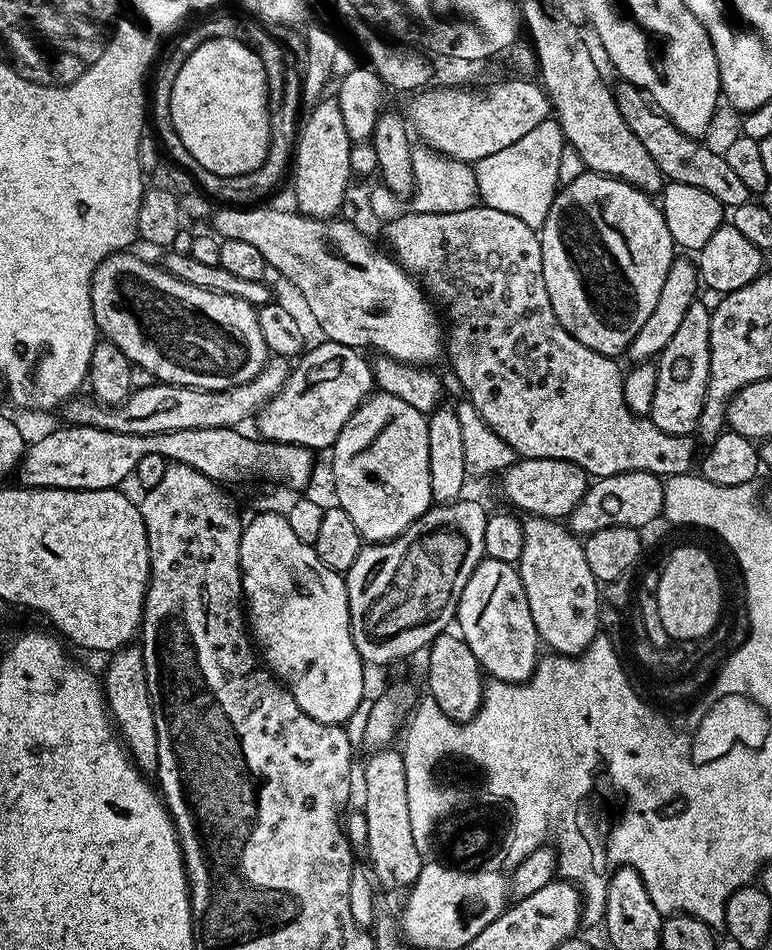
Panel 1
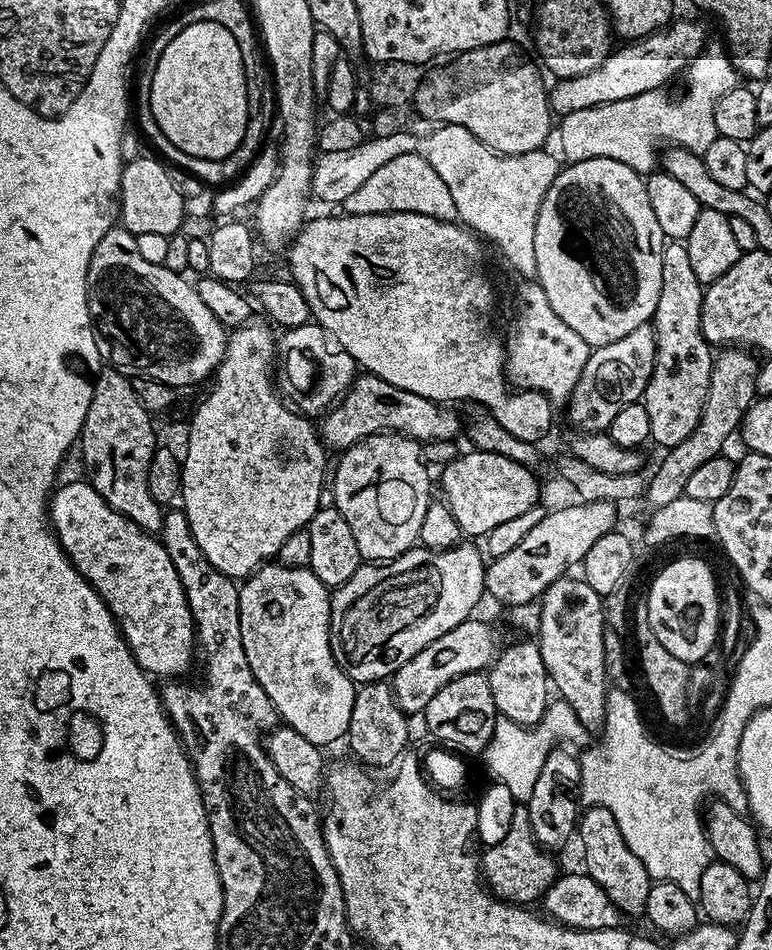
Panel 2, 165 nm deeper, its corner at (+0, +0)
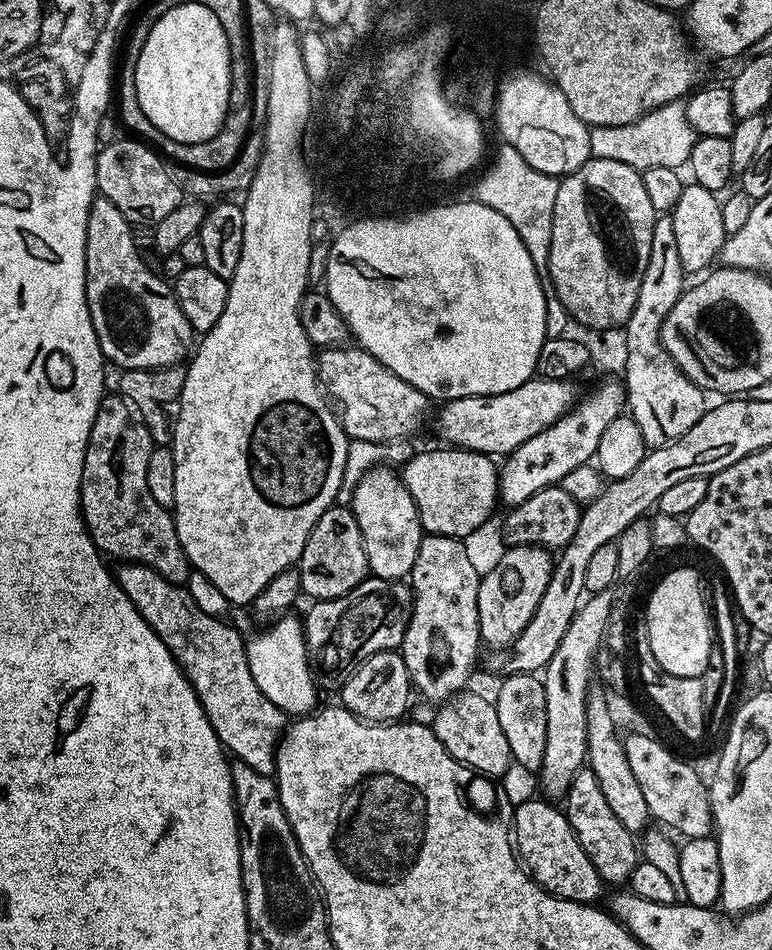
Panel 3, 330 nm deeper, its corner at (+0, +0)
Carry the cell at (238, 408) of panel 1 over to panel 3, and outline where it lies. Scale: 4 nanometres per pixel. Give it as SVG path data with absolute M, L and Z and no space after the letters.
M359 346L325 348L316 362L316 375L326 389L349 441L384 444L387 440L404 440L424 424L430 401L422 390L414 390L410 382L402 382L394 370L382 366L378 358Z

